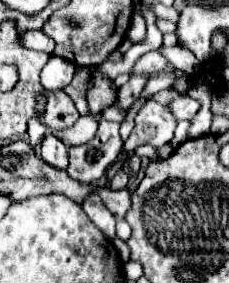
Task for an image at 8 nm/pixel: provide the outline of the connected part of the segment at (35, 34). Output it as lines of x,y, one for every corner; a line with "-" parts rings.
26,31
26,35
18,37
20,45
26,49
36,49
36,51
44,51
48,55
52,55
54,51
54,39
50,39
48,35
44,35
42,31

